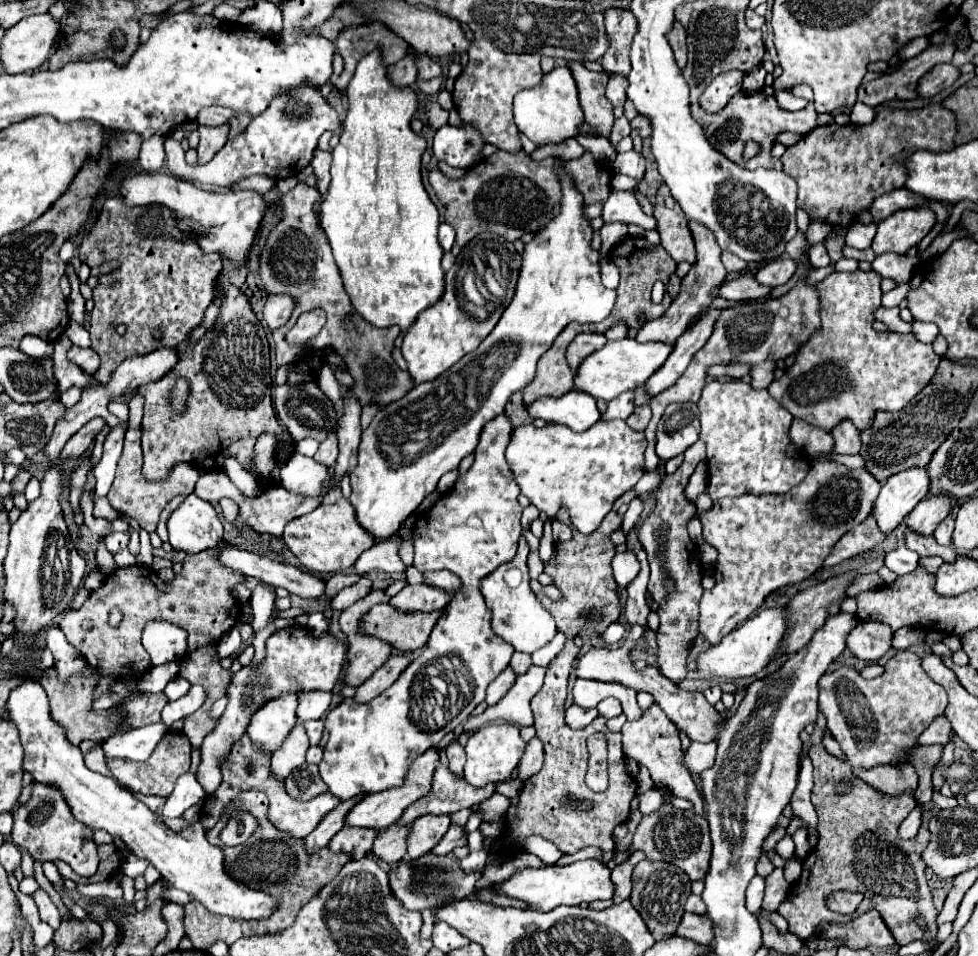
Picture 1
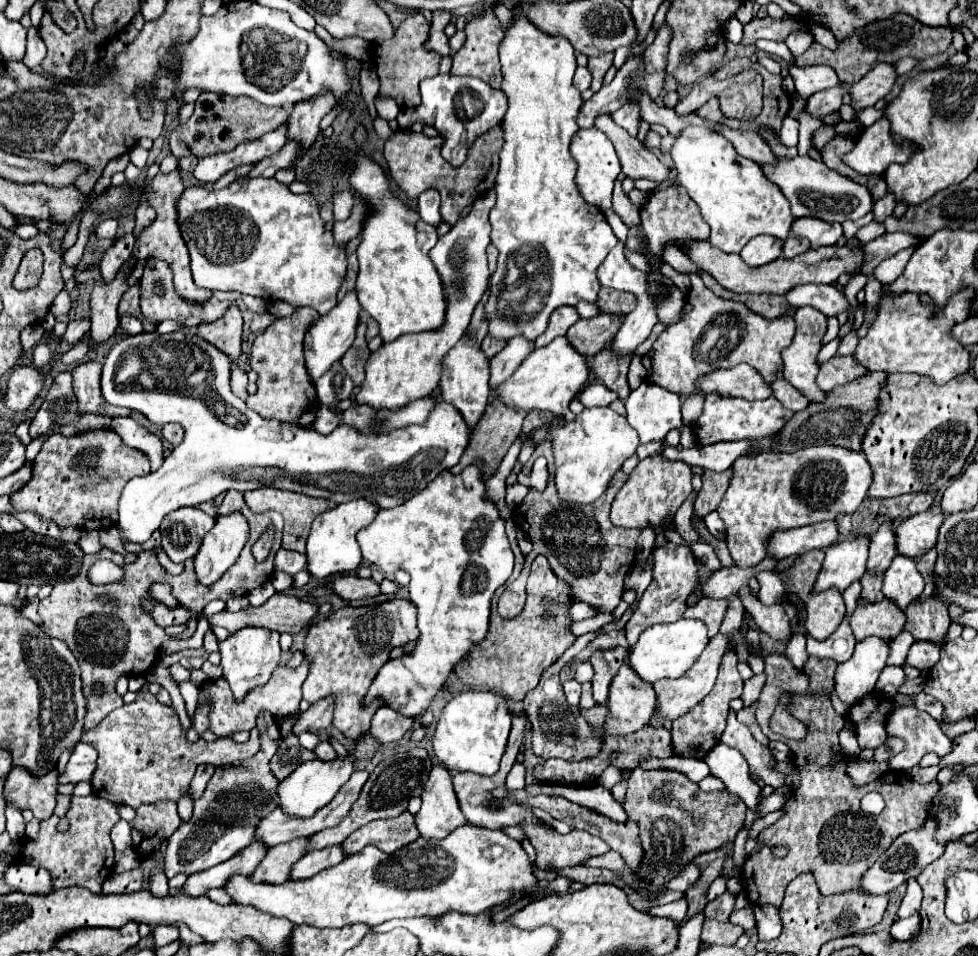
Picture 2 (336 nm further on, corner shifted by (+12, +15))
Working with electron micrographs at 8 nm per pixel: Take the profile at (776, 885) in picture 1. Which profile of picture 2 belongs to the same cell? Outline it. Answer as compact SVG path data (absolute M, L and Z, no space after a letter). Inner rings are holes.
M724 892L722 896L718 896L716 900L708 902L704 908L704 914L708 920L718 920L718 922L728 922L730 912L734 910L734 902L736 902L738 894L732 892Z

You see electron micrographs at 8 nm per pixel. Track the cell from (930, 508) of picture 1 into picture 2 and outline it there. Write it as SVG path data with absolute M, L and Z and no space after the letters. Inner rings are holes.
M888 520L878 528L878 532L870 540L870 558L866 562L868 572L872 572L872 574L884 572L890 566L890 562L894 560L894 556L898 556L894 522Z

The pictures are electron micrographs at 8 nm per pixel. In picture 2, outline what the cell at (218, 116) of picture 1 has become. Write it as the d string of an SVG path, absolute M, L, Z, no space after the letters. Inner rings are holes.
M202 92L194 104L194 114L186 124L180 124L170 134L170 150L176 158L182 156L206 156L210 152L226 152L238 146L242 140L256 140L258 136L272 132L288 120L288 112L282 108L266 108L248 96L222 96L214 92Z

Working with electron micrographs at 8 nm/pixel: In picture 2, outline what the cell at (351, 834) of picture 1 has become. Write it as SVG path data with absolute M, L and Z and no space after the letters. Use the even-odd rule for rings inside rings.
M310 836L296 838L286 844L278 844L274 848L268 848L270 852L262 860L262 864L252 874L254 880L268 880L270 884L282 884L290 878L292 866L308 852Z

